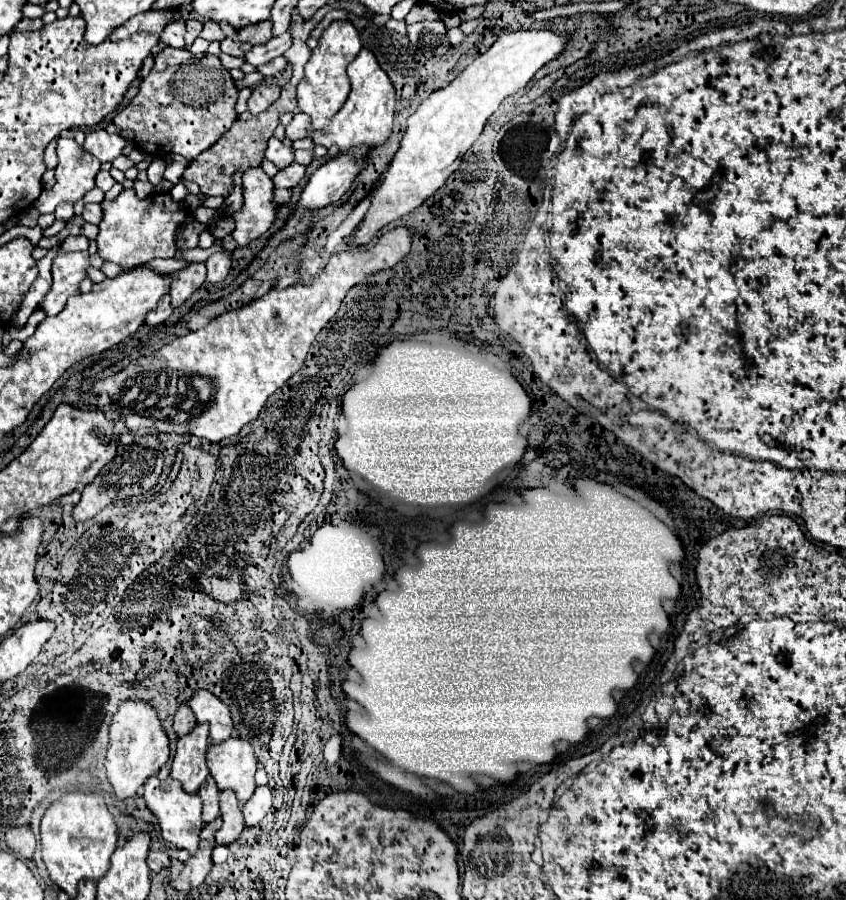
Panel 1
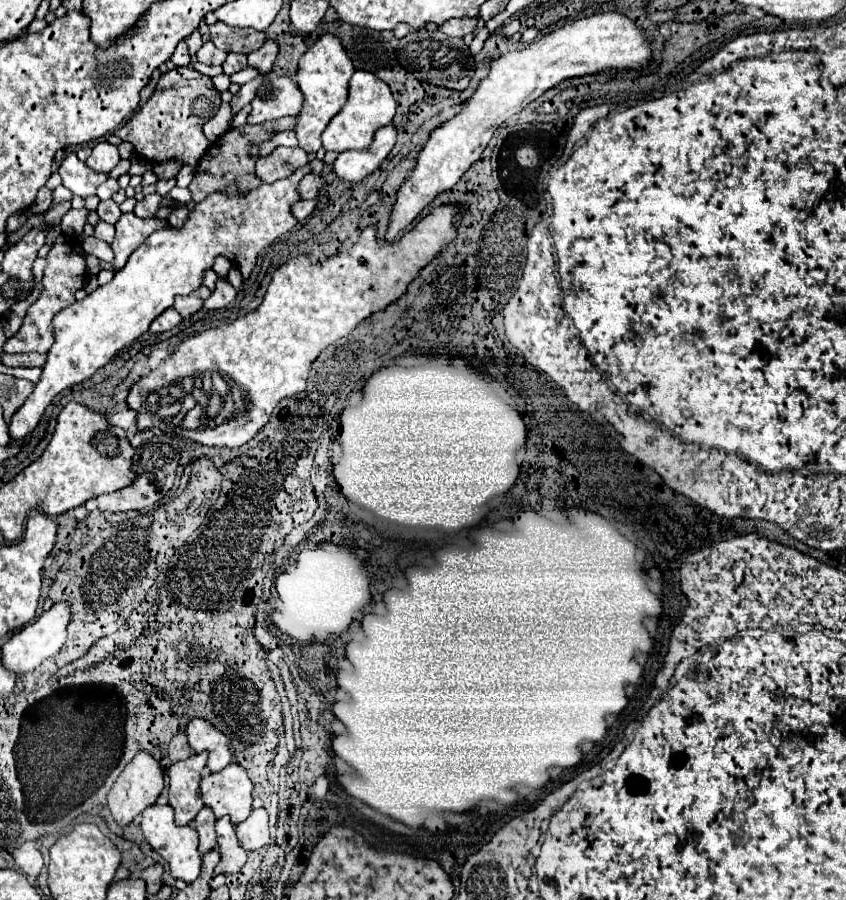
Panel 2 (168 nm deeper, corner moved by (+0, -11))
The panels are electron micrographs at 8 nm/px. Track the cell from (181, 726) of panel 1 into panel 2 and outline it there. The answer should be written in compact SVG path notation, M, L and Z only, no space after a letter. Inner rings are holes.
M178 732L172 742L170 742L170 748L168 748L168 756L172 762L178 762L178 760L186 760L192 756L192 750L188 746L188 740L186 740L186 734L184 732Z

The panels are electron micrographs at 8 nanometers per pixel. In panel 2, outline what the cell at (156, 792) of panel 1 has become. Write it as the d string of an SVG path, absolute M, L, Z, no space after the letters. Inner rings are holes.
M166 804L166 806L148 806L142 812L142 820L140 820L140 828L144 832L146 842L150 844L150 848L154 852L158 852L166 862L168 862L168 870L172 874L172 878L176 880L184 880L186 884L196 880L200 874L200 852L198 852L198 832L192 826L176 826L174 824L174 810Z

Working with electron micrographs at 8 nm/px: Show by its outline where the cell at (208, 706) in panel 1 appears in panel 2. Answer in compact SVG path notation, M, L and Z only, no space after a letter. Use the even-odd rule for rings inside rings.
M192 718L186 726L186 736L194 752L208 752L206 768L210 772L220 772L222 768L226 768L226 764L232 762L230 740L210 722L202 718Z

